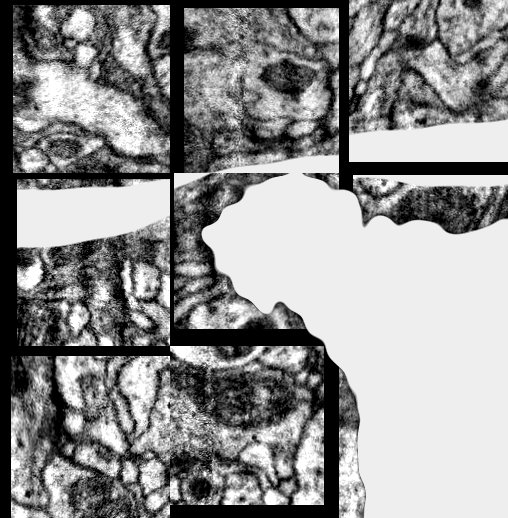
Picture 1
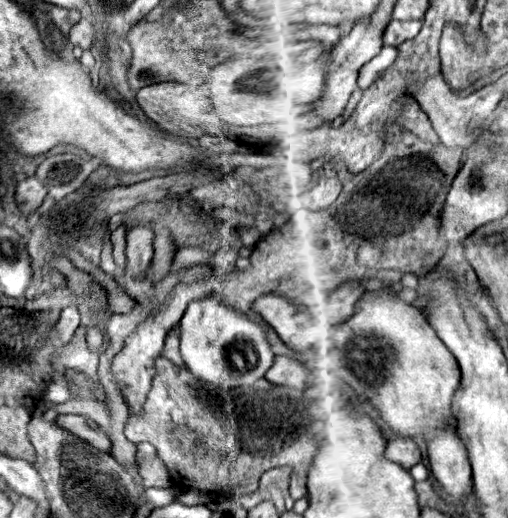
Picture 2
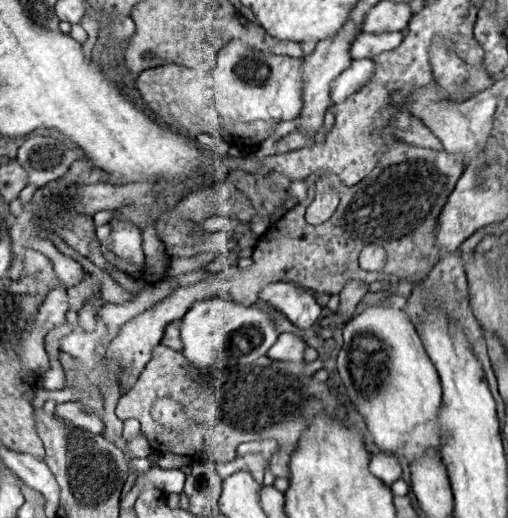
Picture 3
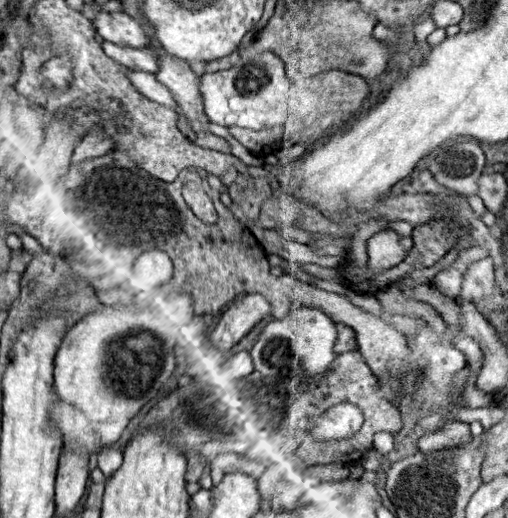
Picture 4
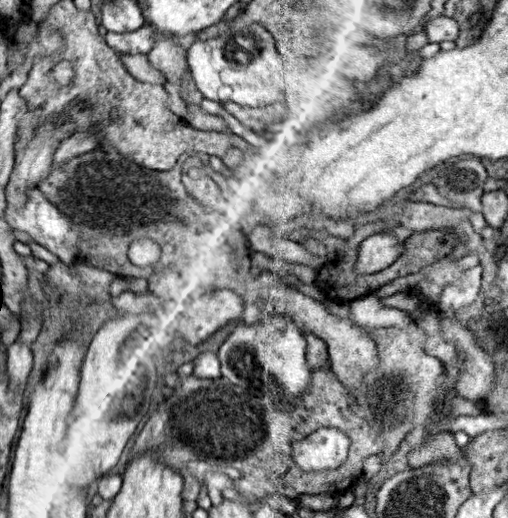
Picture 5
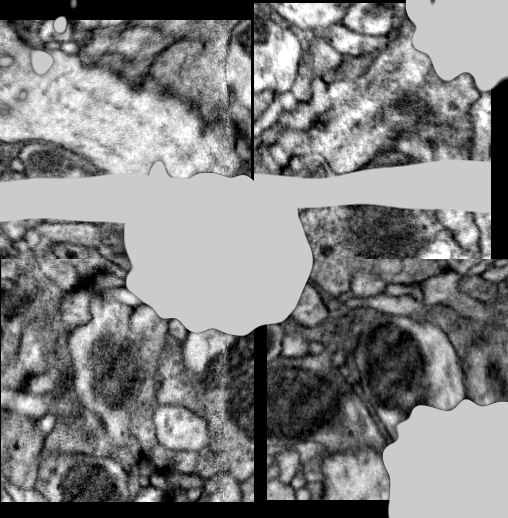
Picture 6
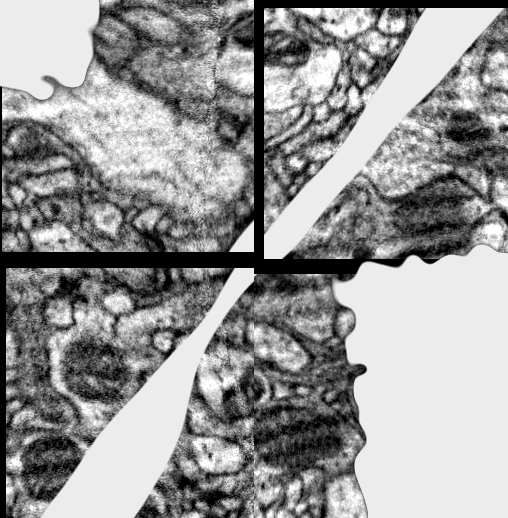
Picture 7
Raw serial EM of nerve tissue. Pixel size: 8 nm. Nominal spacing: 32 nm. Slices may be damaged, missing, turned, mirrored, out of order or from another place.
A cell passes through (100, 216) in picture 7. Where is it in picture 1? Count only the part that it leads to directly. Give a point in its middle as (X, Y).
(147, 276)

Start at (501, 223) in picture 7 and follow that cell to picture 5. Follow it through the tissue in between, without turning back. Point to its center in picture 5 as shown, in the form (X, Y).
(44, 224)

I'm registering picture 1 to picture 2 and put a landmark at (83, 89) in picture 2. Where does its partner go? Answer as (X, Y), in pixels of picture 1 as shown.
(78, 79)

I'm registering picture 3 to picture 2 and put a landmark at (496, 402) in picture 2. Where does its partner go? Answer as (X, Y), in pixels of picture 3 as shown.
(478, 420)

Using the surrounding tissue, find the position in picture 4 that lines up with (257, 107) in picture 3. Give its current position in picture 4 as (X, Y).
(247, 116)

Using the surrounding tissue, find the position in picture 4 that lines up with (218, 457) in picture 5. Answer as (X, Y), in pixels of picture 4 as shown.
(226, 434)

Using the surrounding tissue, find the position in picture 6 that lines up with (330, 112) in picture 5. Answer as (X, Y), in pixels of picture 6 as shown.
(173, 91)

